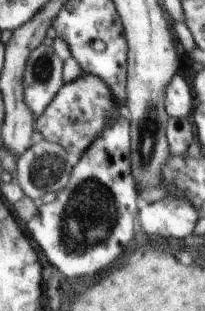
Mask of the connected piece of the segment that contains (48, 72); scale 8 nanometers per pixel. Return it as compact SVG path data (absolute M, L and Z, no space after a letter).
M48 45L34 49L24 70L24 104L36 120L63 85L63 60Z

